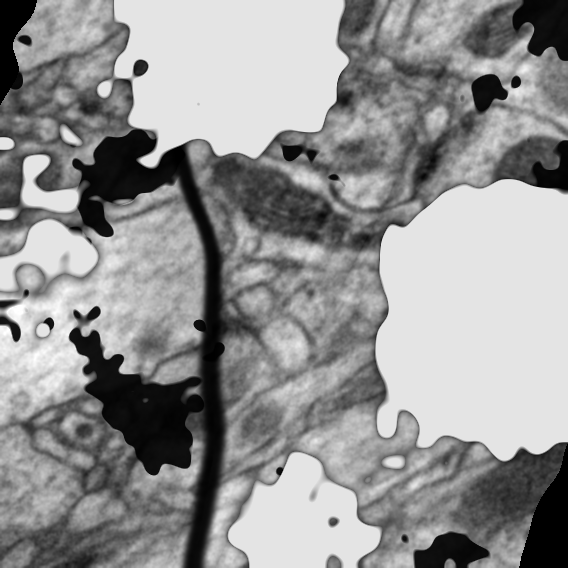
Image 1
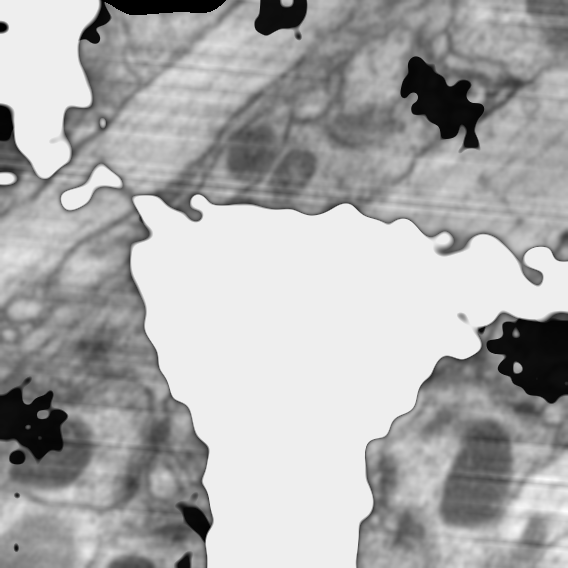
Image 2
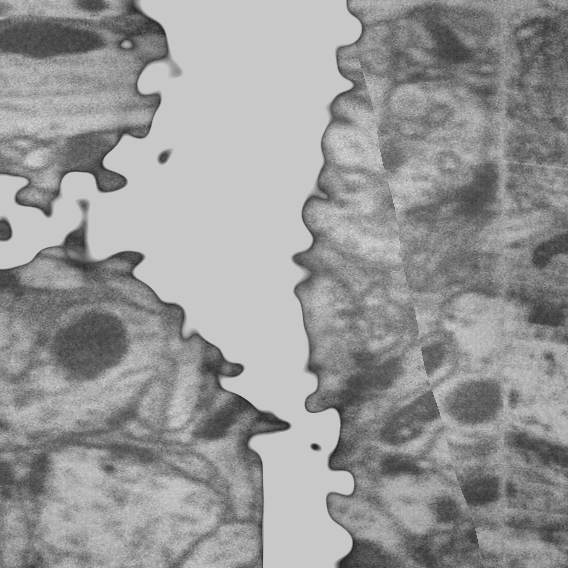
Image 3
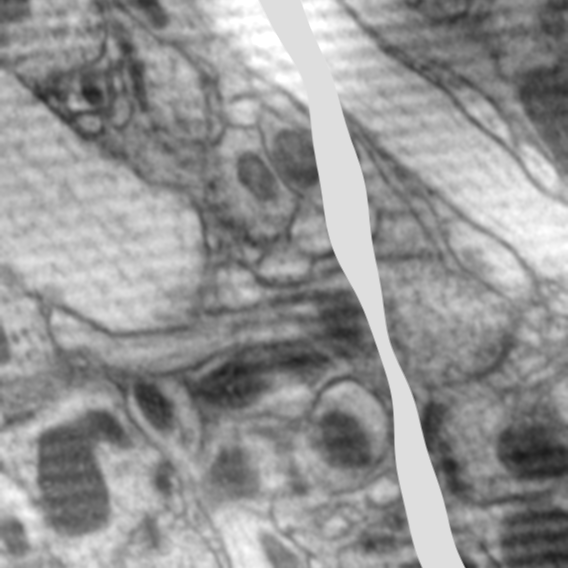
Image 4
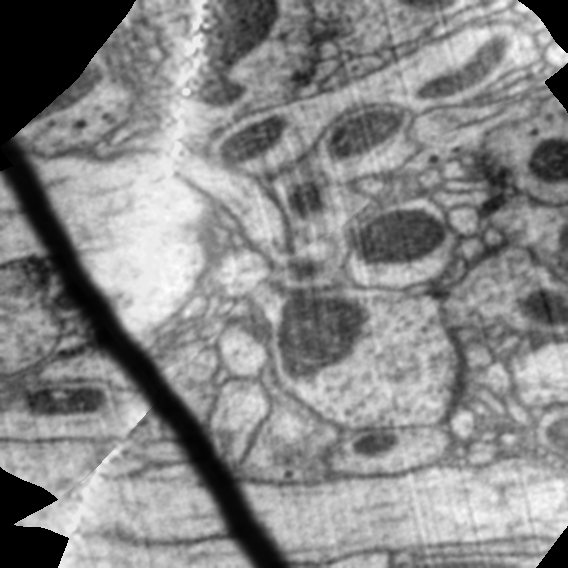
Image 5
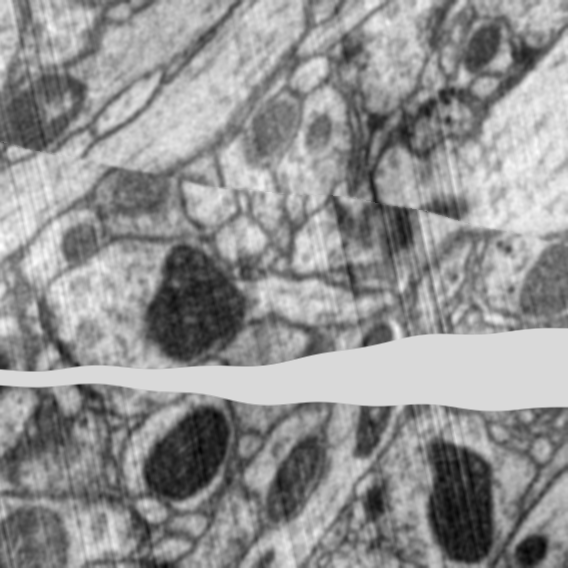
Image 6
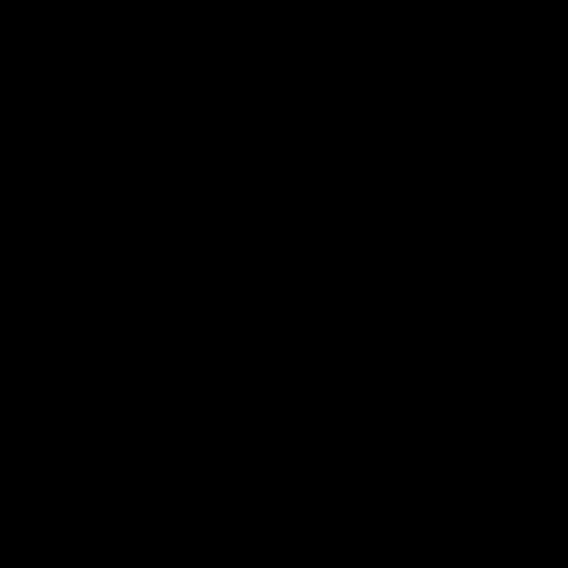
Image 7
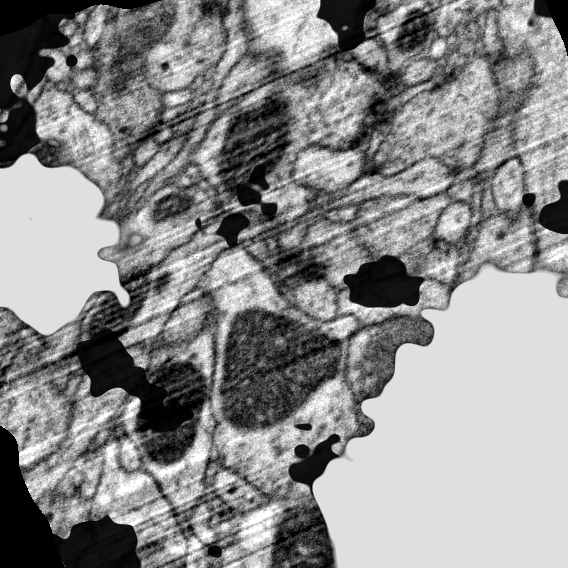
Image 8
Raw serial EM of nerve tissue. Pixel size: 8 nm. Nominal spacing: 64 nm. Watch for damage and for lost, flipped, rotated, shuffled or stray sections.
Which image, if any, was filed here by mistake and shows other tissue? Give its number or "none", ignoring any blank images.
3

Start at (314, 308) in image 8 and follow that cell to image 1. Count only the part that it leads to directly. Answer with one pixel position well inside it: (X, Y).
(255, 300)

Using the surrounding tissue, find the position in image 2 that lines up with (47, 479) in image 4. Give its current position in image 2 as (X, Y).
(503, 473)

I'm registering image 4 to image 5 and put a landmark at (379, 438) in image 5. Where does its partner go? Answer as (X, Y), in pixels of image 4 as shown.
(477, 268)

